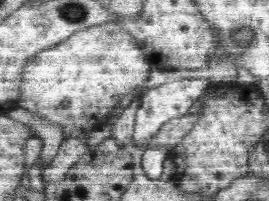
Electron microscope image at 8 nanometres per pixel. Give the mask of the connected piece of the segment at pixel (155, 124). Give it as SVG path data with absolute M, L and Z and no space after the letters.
M205 78L182 79L157 86L157 88L149 90L144 96L139 97L141 104L139 104L136 112L134 144L145 151L147 144L151 143L151 140L161 130L163 124L167 124L171 119L177 119L196 109L199 98L206 94L212 83L211 80L207 81Z

